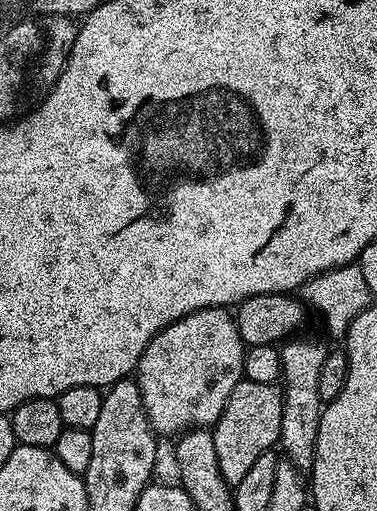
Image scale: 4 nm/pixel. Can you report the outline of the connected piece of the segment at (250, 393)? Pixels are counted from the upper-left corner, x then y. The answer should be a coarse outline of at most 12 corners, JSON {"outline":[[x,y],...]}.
{"outline":[[243,378],[211,428],[229,485],[279,444],[283,390]]}

